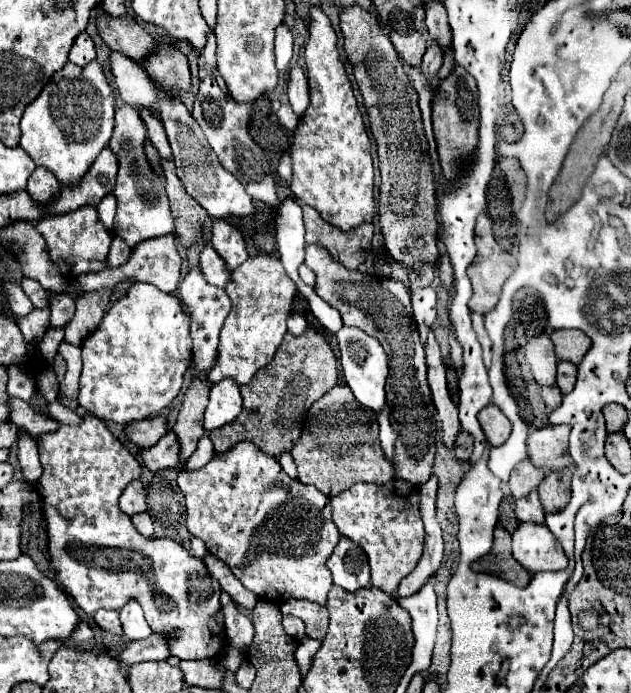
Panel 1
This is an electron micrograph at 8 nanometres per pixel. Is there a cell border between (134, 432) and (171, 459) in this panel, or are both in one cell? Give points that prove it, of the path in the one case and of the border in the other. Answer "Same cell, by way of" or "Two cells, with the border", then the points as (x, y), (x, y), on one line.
Two cells, with the border (142, 450), (148, 449), (149, 447), (153, 447), (153, 445), (156, 445), (159, 442), (159, 439), (162, 439), (163, 435), (167, 434), (168, 430)

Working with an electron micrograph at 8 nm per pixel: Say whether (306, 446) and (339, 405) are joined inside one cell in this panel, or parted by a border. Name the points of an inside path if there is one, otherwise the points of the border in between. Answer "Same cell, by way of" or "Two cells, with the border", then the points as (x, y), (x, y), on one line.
Same cell, by way of (324, 424)

